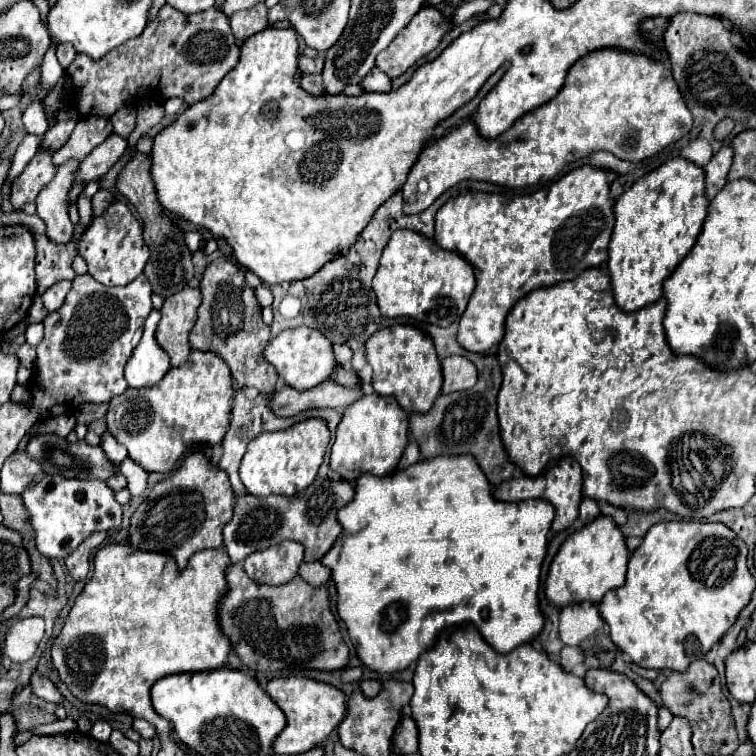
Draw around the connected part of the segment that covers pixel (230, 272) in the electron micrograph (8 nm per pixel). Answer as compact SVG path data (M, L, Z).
M226 256L212 260L200 282L200 292L202 304L198 308L198 320L190 332L190 346L220 356L228 364L238 386L254 386L262 396L272 394L278 374L264 358L264 344L270 340L270 326L264 324L254 288L246 284L240 268Z

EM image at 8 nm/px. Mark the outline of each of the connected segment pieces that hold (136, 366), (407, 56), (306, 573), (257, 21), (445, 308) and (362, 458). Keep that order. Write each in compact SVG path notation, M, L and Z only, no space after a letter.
M153 309L144 324L144 334L136 346L132 358L126 364L126 380L130 388L154 386L172 368L168 354L156 342L156 328L160 321L160 310Z
M424 6L420 8L420 12L416 12L416 16L404 26L404 32L400 32L396 36L396 40L392 40L392 44L380 52L380 56L376 58L376 66L388 74L390 78L398 78L400 74L404 74L408 68L412 68L420 58L424 58L426 54L430 54L440 40L444 38L444 34L452 28L452 22L434 6Z
M304 562L304 564L300 566L298 574L300 574L304 580L308 580L308 584L312 584L312 586L324 586L324 584L328 584L328 580L330 580L330 570L328 570L322 562L310 562L310 564Z
M256 4L248 10L240 10L236 14L230 16L230 26L236 38L246 40L252 34L260 32L266 28L266 16L268 16L268 8L266 4Z
M408 230L392 234L392 240L388 242L388 248L384 248L378 272L374 276L374 292L382 316L408 316L436 326L448 326L460 320L474 286L474 270L460 254L448 252L434 240Z
M372 392L358 398L346 408L342 422L338 424L336 430L336 442L332 444L330 468L350 482L354 482L360 474L366 472L374 476L386 476L388 472L396 470L406 444L408 444L406 412L398 406L396 398Z

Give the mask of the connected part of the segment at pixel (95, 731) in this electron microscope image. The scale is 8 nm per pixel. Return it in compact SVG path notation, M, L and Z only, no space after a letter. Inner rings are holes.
M96 722L96 724L92 726L92 730L90 730L92 738L96 738L96 740L100 740L100 742L108 742L110 732L112 732L112 728L110 728L108 722Z

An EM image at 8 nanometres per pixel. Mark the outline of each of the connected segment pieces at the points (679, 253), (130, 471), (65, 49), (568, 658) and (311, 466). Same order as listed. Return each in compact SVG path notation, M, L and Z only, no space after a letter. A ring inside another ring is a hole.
M672 158L640 178L614 204L616 226L610 240L608 274L616 306L636 312L660 300L664 280L692 250L708 210L704 170L686 158Z
M130 458L124 460L124 464L118 464L120 472L126 476L128 480L128 490L132 496L142 496L146 490L146 482L148 482L148 472L138 466L136 462L132 462Z
M70 43L58 44L56 56L60 65L66 69L76 57L77 52Z
M568 646L562 648L562 654L560 654L560 666L562 666L564 672L570 672L576 664L582 664L582 660L584 660L582 648L568 648Z
M308 418L284 432L264 432L256 436L256 440L248 444L240 464L240 480L246 486L246 492L254 496L294 496L306 490L316 478L328 442L330 432L322 418Z

